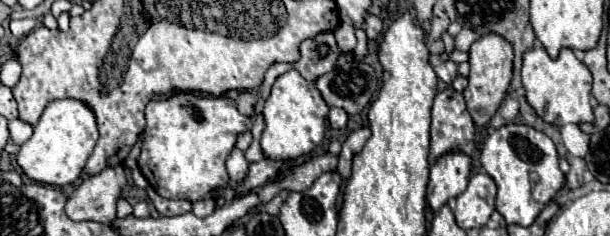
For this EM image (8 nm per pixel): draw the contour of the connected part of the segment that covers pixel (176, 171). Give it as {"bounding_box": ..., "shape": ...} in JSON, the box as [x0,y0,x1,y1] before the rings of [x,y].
{"bounding_box":[139,93,251,201],"shape":[[[175,93],[167,99],[153,99],[145,109],[145,141],[141,147],[139,169],[151,187],[165,199],[189,199],[199,201],[209,191],[217,187],[225,187],[229,183],[229,175],[225,171],[225,159],[235,147],[235,139],[239,133],[251,129],[251,119],[241,115],[235,107],[235,101],[221,97],[207,97],[199,93]]]}

